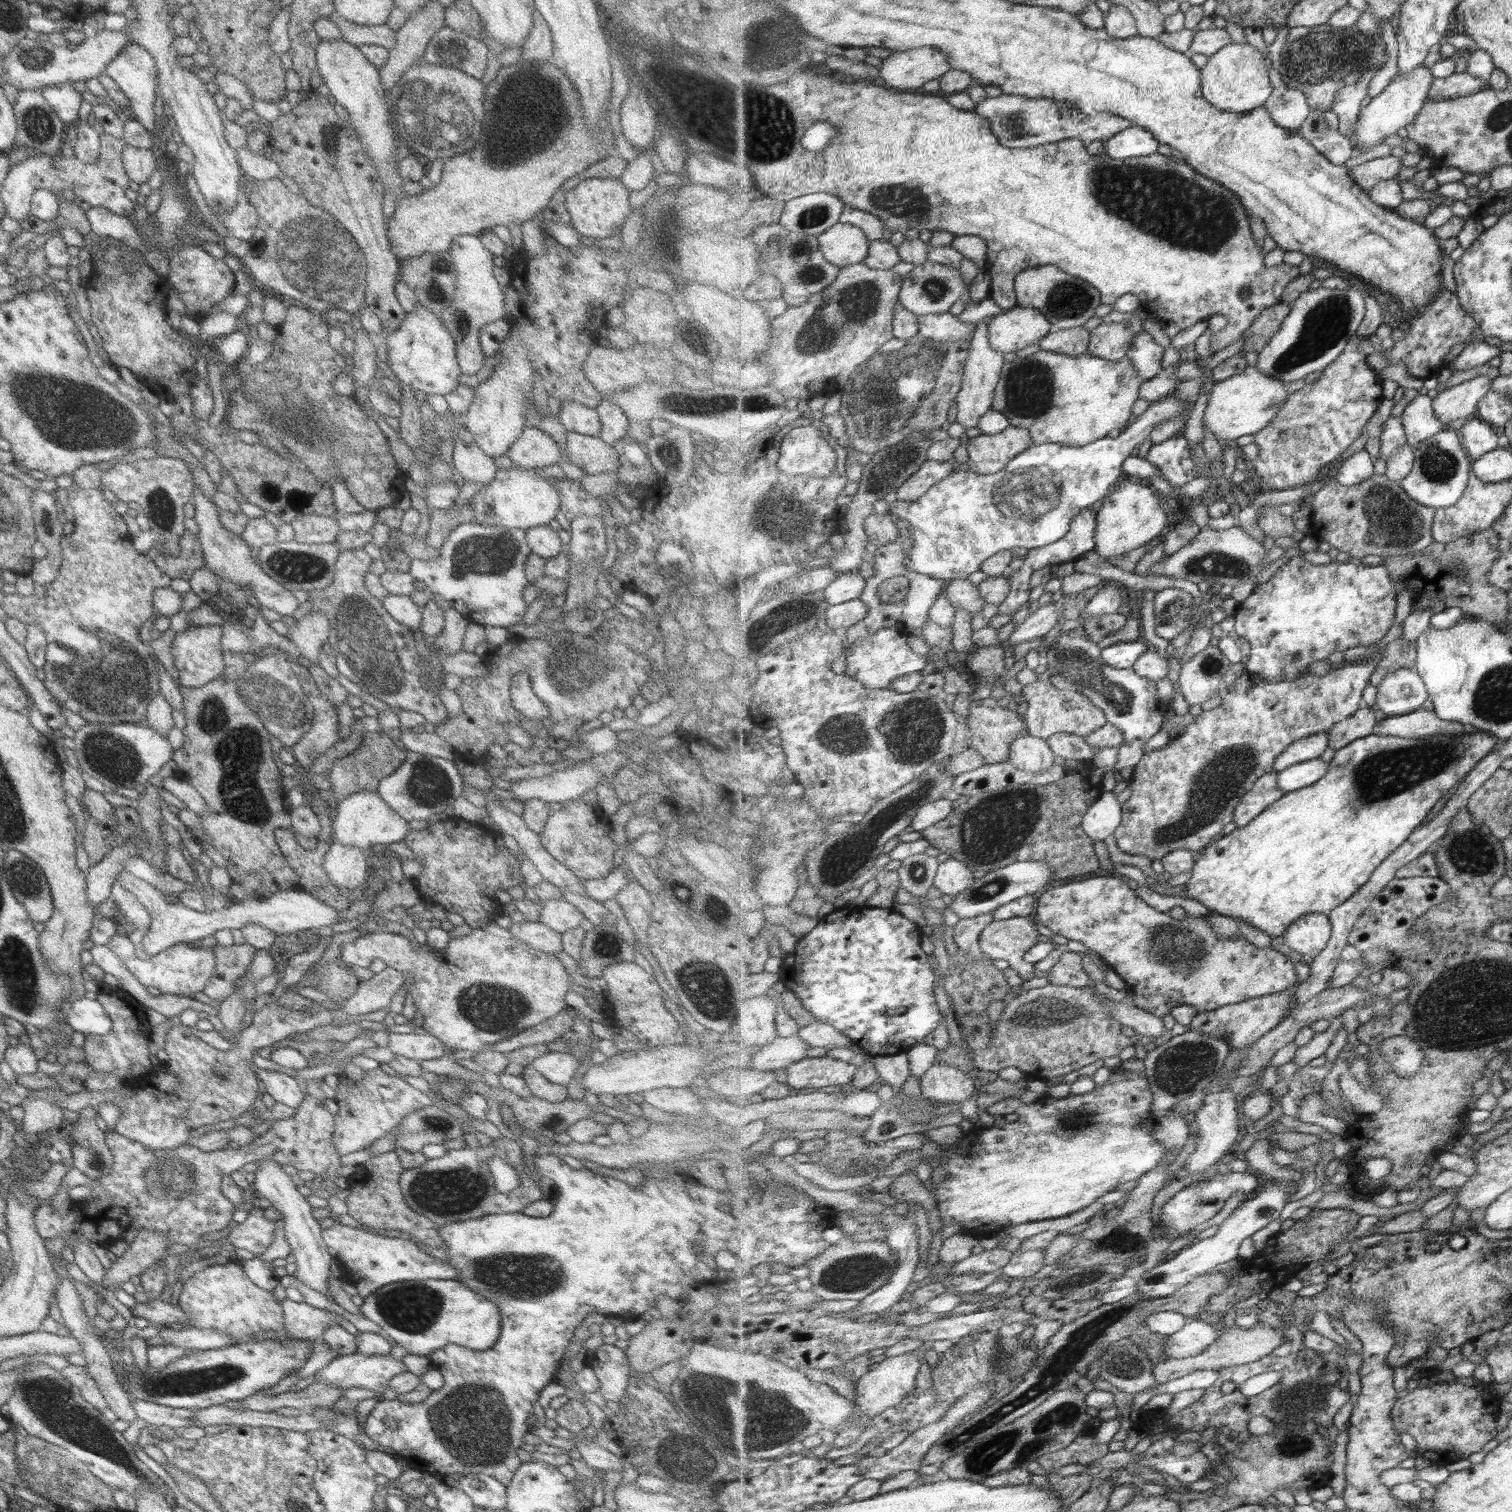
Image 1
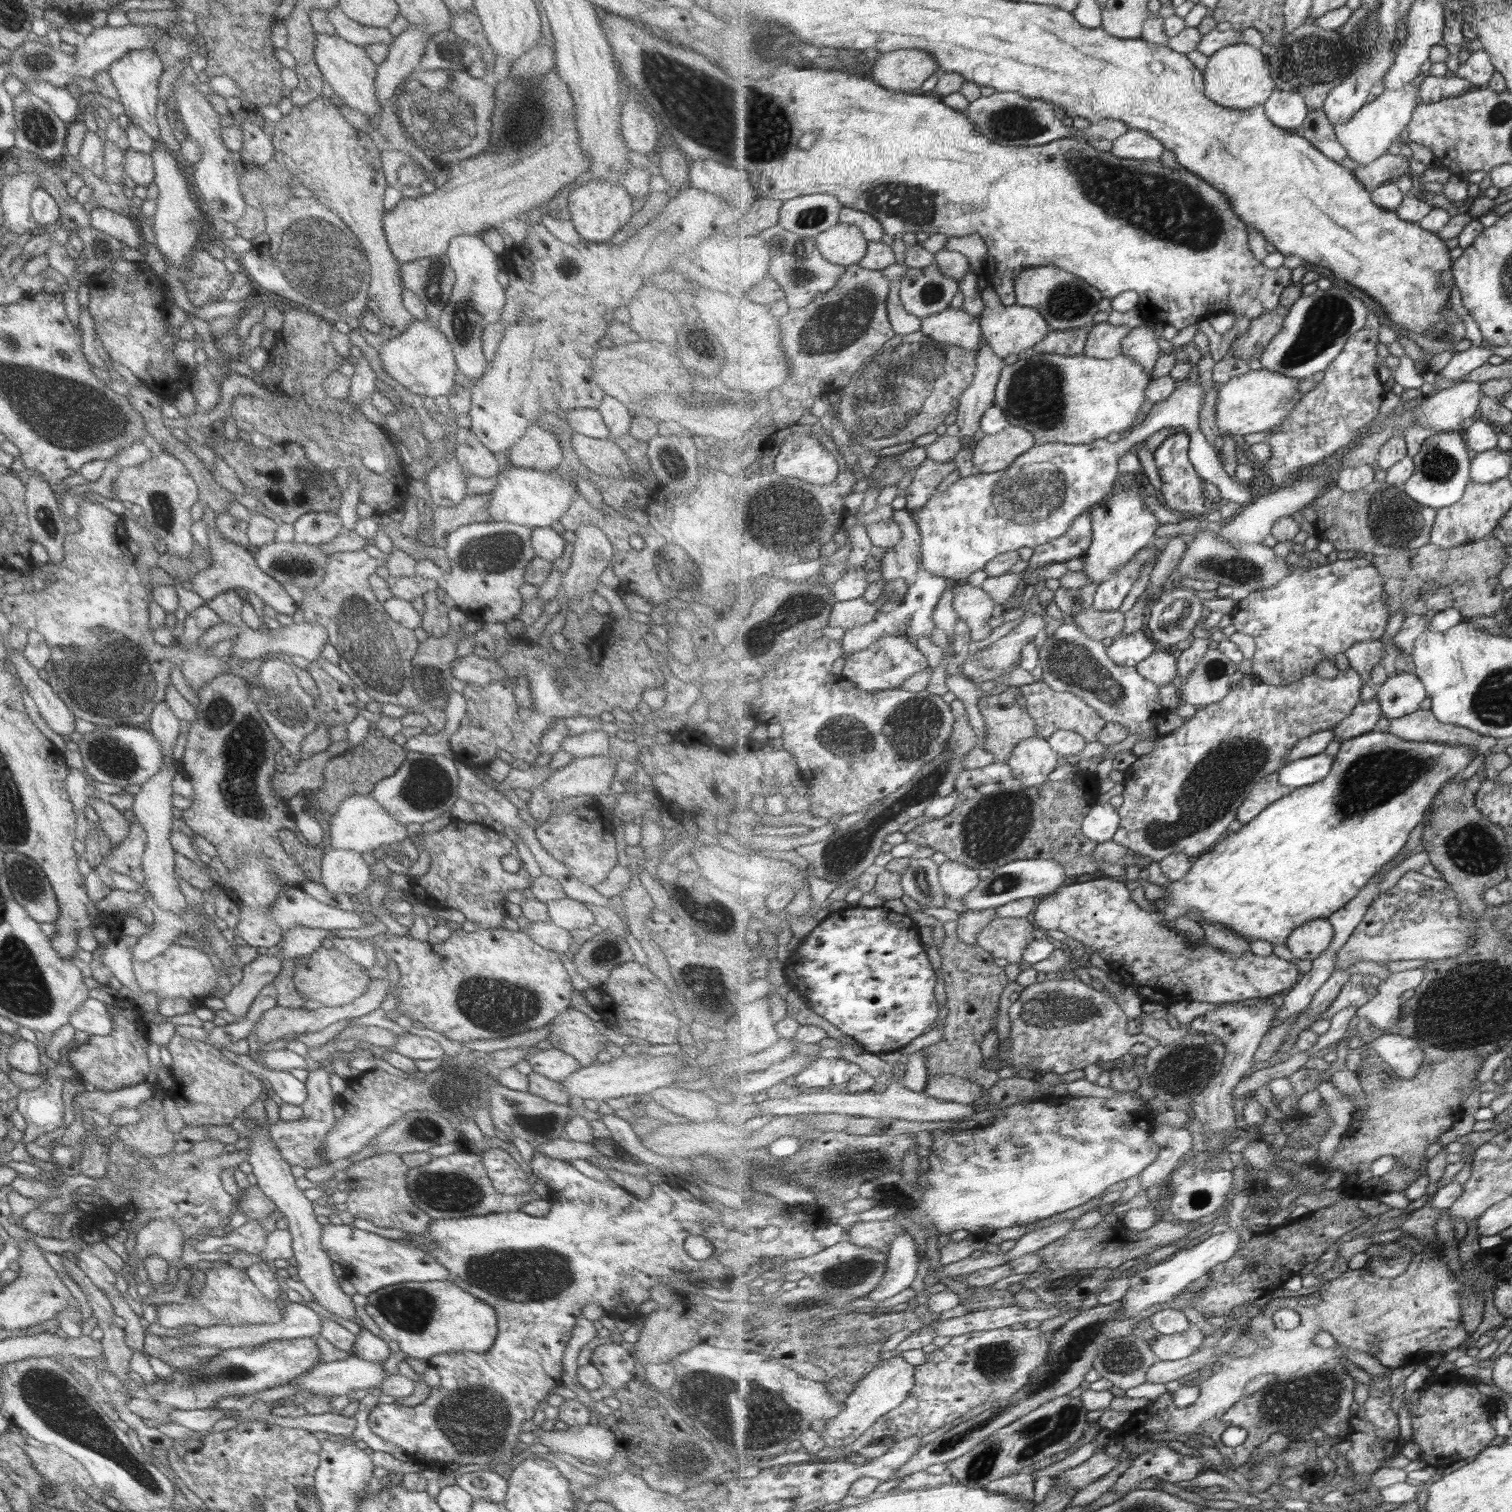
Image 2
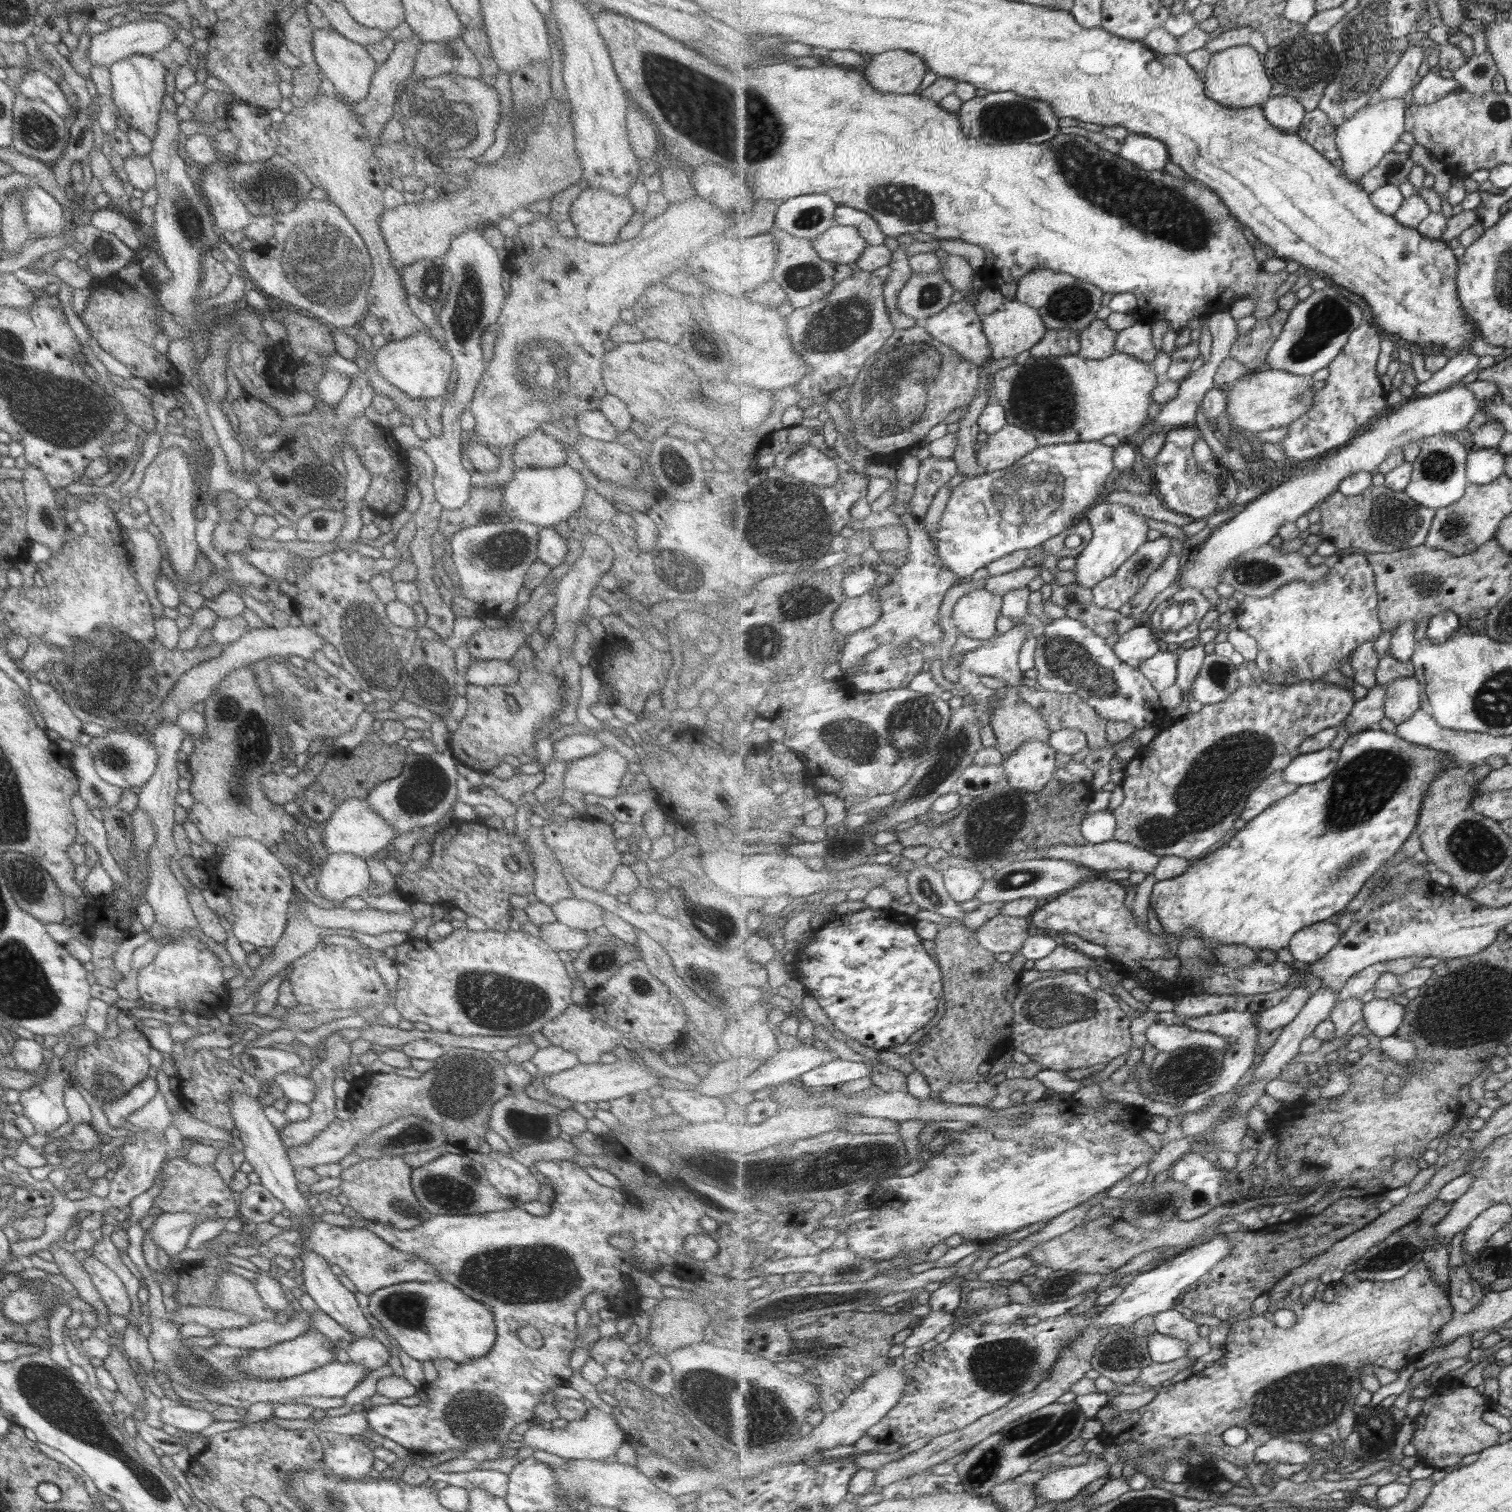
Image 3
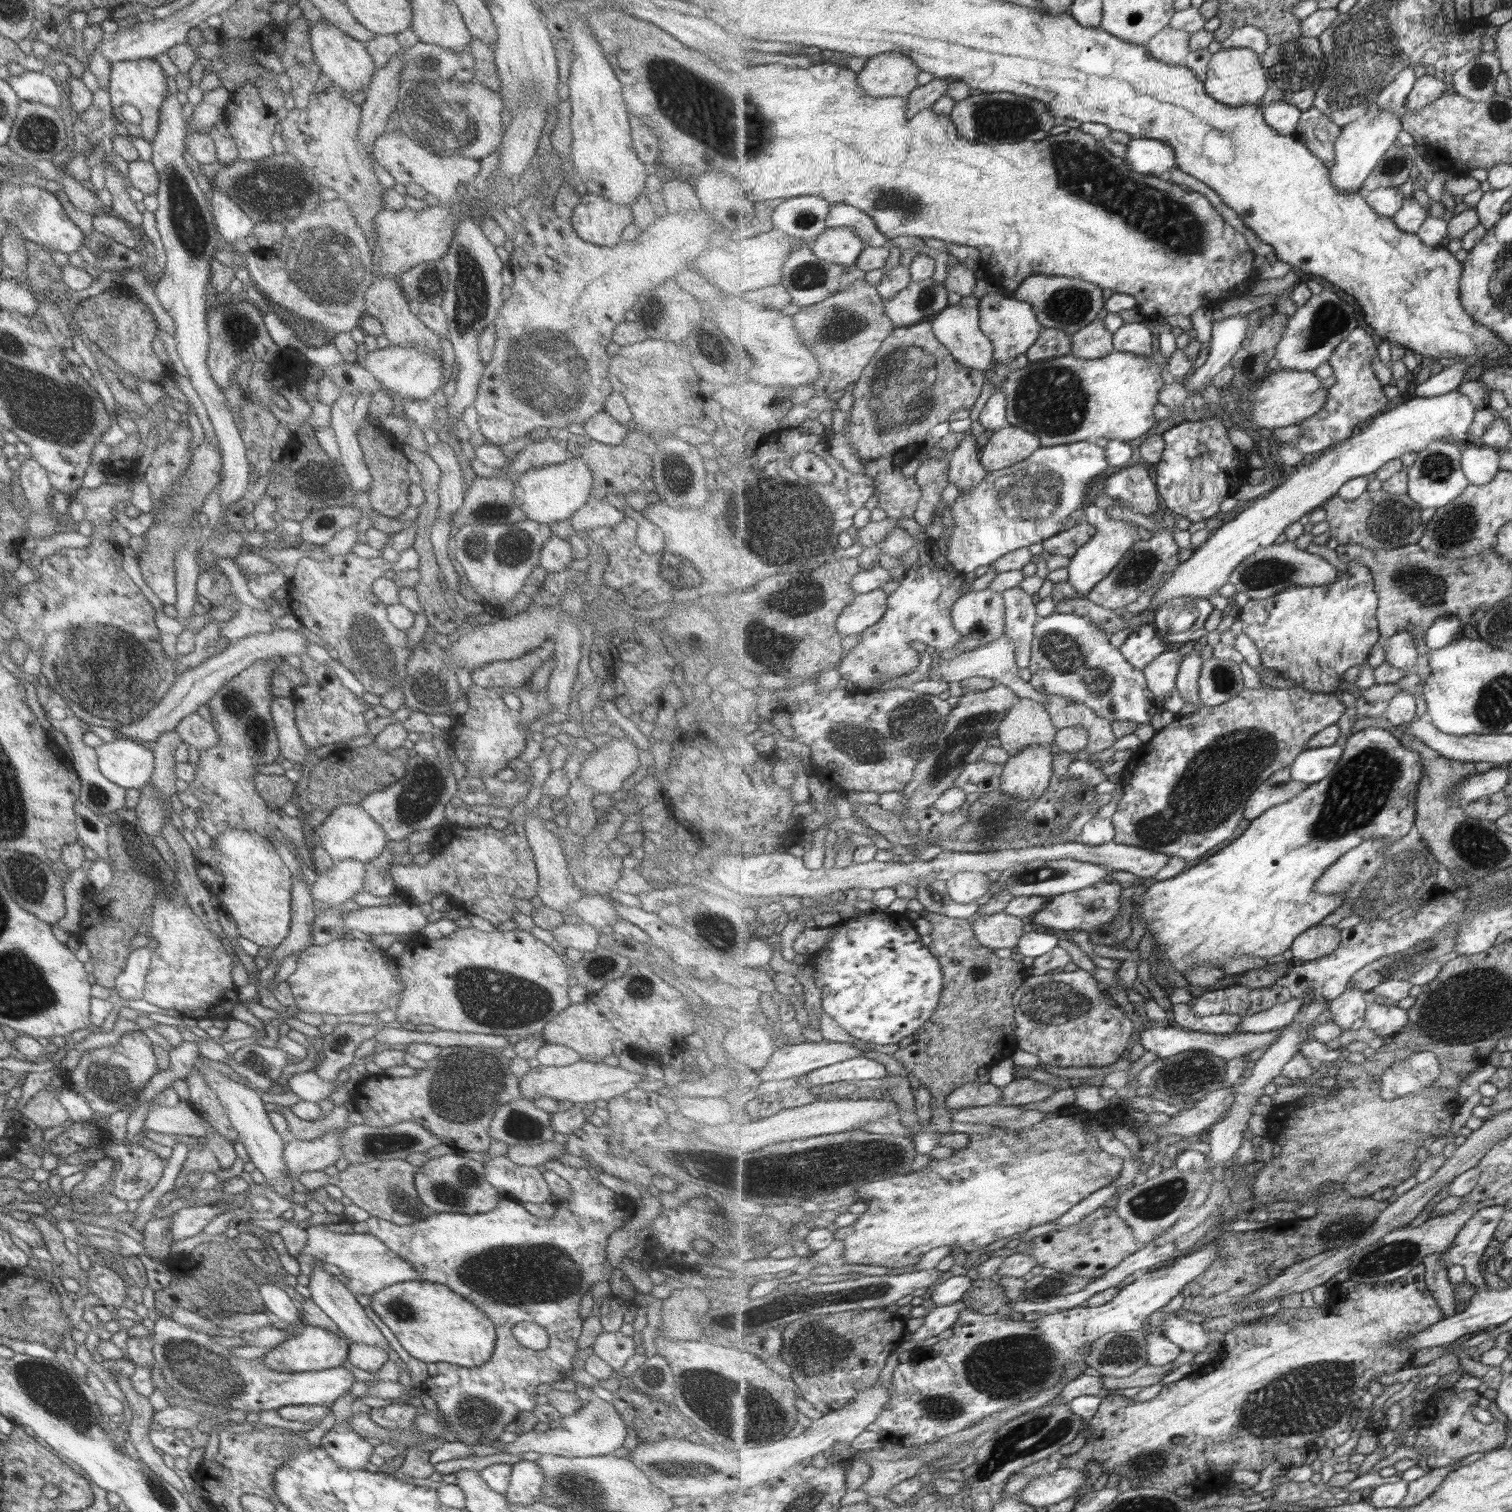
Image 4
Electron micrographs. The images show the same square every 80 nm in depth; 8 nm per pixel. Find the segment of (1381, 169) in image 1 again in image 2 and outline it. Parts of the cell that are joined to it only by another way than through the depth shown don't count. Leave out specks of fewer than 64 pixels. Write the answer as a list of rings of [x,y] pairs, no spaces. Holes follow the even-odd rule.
[[[1384,154],[1375,162],[1367,166],[1359,166],[1355,169],[1355,174],[1360,183],[1373,192],[1379,186],[1389,182],[1396,182],[1411,170],[1410,157]]]

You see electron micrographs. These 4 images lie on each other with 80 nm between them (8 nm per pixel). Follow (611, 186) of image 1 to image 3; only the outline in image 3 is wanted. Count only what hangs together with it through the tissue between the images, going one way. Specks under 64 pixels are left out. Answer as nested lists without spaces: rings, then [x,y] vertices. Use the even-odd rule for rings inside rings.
[[[599,189],[580,190],[579,195],[572,200],[568,210],[568,219],[575,228],[575,236],[591,244],[611,244],[617,240],[620,228],[634,213],[631,203],[626,197],[609,195]]]

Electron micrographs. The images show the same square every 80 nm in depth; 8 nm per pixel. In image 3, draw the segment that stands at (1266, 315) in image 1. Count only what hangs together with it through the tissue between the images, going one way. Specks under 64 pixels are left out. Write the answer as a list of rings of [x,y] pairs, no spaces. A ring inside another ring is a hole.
[[[1279,309],[1269,318],[1257,319],[1248,333],[1240,335],[1231,351],[1231,357],[1237,359],[1249,369],[1249,374],[1259,373],[1268,362],[1275,341],[1284,331],[1290,311]]]

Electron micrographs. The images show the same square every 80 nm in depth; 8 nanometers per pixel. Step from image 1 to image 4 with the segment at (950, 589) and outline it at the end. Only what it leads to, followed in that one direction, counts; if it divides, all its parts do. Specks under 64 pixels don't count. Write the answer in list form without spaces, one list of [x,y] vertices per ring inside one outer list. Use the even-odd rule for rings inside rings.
[[[988,586],[983,591],[969,591],[963,594],[954,604],[952,621],[955,628],[962,632],[966,638],[978,640],[981,645],[989,644],[1008,632],[1006,609],[1004,595]]]

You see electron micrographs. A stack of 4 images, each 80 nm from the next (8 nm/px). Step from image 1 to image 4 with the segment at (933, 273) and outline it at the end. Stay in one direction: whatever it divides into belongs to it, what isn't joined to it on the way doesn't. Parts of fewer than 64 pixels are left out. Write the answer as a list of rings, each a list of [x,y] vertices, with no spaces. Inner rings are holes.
[[[931,278],[921,282],[911,281],[911,284],[899,292],[895,299],[886,300],[884,311],[896,327],[916,325],[925,320],[927,316],[937,316],[949,307],[948,292],[945,285],[941,285]]]

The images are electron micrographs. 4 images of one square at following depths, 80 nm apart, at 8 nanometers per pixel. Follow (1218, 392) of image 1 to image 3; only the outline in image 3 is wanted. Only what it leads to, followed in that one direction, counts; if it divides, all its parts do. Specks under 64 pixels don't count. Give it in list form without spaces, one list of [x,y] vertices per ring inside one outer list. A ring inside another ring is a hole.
[[[1270,369],[1249,374],[1225,390],[1225,413],[1233,431],[1250,435],[1283,427],[1291,427],[1299,418],[1313,409],[1315,390],[1310,376],[1291,374],[1285,370]]]

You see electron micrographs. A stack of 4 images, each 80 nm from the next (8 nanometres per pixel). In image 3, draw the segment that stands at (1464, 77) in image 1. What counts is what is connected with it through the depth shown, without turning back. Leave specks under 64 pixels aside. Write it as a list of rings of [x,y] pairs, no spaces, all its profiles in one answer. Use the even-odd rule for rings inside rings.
[[[1439,72],[1427,73],[1412,89],[1412,104],[1427,106],[1459,90],[1462,90],[1460,82],[1454,77],[1443,78]]]

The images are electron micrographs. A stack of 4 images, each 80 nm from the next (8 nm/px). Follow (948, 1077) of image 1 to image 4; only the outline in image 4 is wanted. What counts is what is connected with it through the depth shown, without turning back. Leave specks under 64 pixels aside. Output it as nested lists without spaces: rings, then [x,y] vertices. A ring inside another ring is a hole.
[[[969,1083],[954,1090],[947,1097],[947,1108],[959,1110],[960,1108],[975,1108],[976,1106],[993,1106],[1002,1102],[1003,1091],[1001,1087],[987,1083]]]

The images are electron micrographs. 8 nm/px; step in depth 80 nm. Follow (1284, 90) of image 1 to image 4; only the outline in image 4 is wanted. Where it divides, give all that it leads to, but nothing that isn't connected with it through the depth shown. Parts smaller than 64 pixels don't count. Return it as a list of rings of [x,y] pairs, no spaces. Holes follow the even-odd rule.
[[[1277,100],[1261,106],[1265,120],[1271,128],[1285,136],[1294,135],[1304,113],[1300,108],[1289,104],[1286,100]]]

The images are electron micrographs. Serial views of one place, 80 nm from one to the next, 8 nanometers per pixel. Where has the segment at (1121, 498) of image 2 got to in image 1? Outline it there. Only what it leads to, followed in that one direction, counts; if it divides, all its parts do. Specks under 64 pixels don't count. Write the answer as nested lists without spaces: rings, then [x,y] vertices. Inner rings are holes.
[[[1128,477],[1123,478],[1114,491],[1103,500],[1097,512],[1099,526],[1097,526],[1095,550],[1106,561],[1127,554],[1139,546],[1145,546],[1170,525],[1171,520],[1168,514],[1165,514],[1165,510],[1167,509],[1163,508],[1163,504],[1155,496],[1148,482],[1135,484],[1129,482]]]

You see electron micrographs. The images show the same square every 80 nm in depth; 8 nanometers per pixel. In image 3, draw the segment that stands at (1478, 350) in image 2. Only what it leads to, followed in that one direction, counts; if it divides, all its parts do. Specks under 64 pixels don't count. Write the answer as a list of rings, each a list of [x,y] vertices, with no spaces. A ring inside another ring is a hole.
[[[1469,350],[1453,353],[1445,368],[1433,374],[1427,382],[1418,384],[1415,387],[1415,393],[1418,396],[1431,397],[1450,390],[1457,386],[1469,372],[1473,372],[1477,366],[1479,366],[1479,357]]]

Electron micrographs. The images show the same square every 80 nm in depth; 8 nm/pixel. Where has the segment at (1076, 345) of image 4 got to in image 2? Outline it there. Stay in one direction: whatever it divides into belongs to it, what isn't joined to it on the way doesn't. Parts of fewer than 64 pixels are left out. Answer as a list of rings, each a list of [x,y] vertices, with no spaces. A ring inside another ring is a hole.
[[[1107,321],[1095,323],[1094,327],[1088,332],[1088,341],[1084,350],[1085,355],[1089,355],[1091,358],[1100,359],[1112,359],[1118,357],[1122,352],[1121,341],[1128,335],[1129,329],[1127,325],[1110,324]]]

